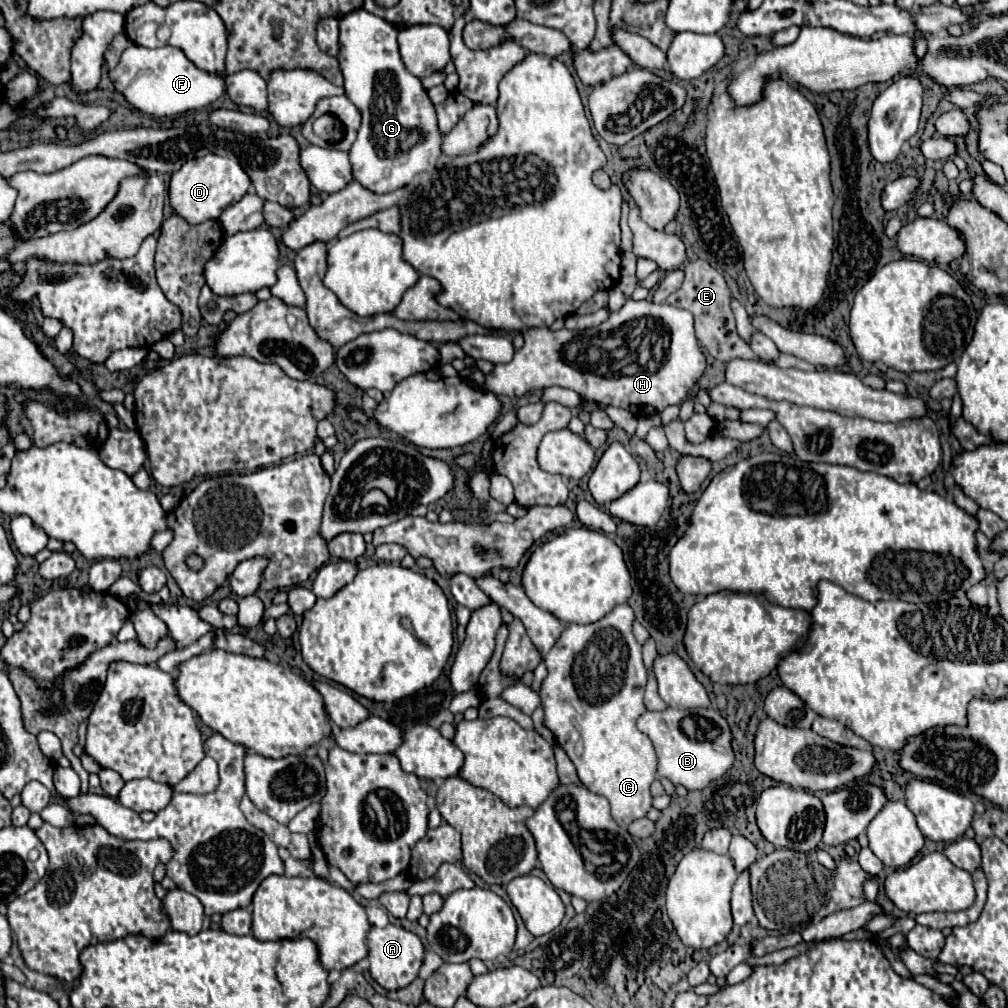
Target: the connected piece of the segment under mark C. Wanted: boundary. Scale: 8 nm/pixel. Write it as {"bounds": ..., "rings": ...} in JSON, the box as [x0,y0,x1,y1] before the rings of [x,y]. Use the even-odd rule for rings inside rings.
{"bounds":[540,605,656,827],"rings":[[[618,605],[596,623],[568,625],[552,651],[544,657],[548,675],[540,689],[540,699],[544,705],[544,725],[552,731],[556,743],[576,765],[582,785],[598,795],[604,795],[610,801],[612,819],[620,827],[628,827],[632,821],[646,817],[652,807],[650,785],[656,777],[654,747],[650,739],[636,727],[636,719],[646,711],[646,667],[642,663],[642,647],[632,633],[634,619],[636,615],[630,605]]]}

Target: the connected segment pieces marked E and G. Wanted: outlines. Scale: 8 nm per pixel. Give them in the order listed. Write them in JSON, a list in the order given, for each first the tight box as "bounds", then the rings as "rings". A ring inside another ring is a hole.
[{"bounds":[666,261,770,363],"rings":[[[690,261],[686,267],[684,267],[684,283],[678,291],[674,291],[666,303],[670,305],[676,305],[676,307],[682,307],[682,309],[688,309],[692,315],[694,315],[694,321],[696,321],[696,337],[700,341],[700,345],[716,359],[728,363],[732,359],[754,359],[754,361],[760,361],[760,363],[770,363],[770,361],[764,361],[760,359],[752,349],[750,345],[738,335],[736,327],[734,327],[734,311],[730,307],[732,303],[732,291],[726,283],[726,279],[722,277],[722,273],[718,273],[714,267],[710,267],[708,261]]]},{"bounds":[340,9,440,193],"rings":[[[356,9],[340,19],[340,71],[344,75],[344,91],[348,99],[358,107],[362,113],[362,125],[358,129],[358,139],[350,149],[350,163],[352,163],[352,177],[362,187],[372,193],[392,193],[400,187],[406,187],[416,175],[430,171],[440,151],[440,131],[436,127],[436,113],[434,105],[430,103],[426,89],[422,87],[420,79],[406,71],[396,43],[398,29],[382,17],[368,13],[366,9]]]}]

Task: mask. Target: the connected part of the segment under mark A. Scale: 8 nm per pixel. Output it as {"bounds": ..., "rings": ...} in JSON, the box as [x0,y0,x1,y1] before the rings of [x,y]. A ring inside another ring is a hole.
{"bounds":[366,925,424,991],"rings":[[[386,925],[384,929],[372,927],[366,937],[366,945],[368,945],[370,975],[384,989],[388,991],[404,989],[418,977],[418,969],[424,959],[424,945],[416,933],[406,931],[402,925]]]}

